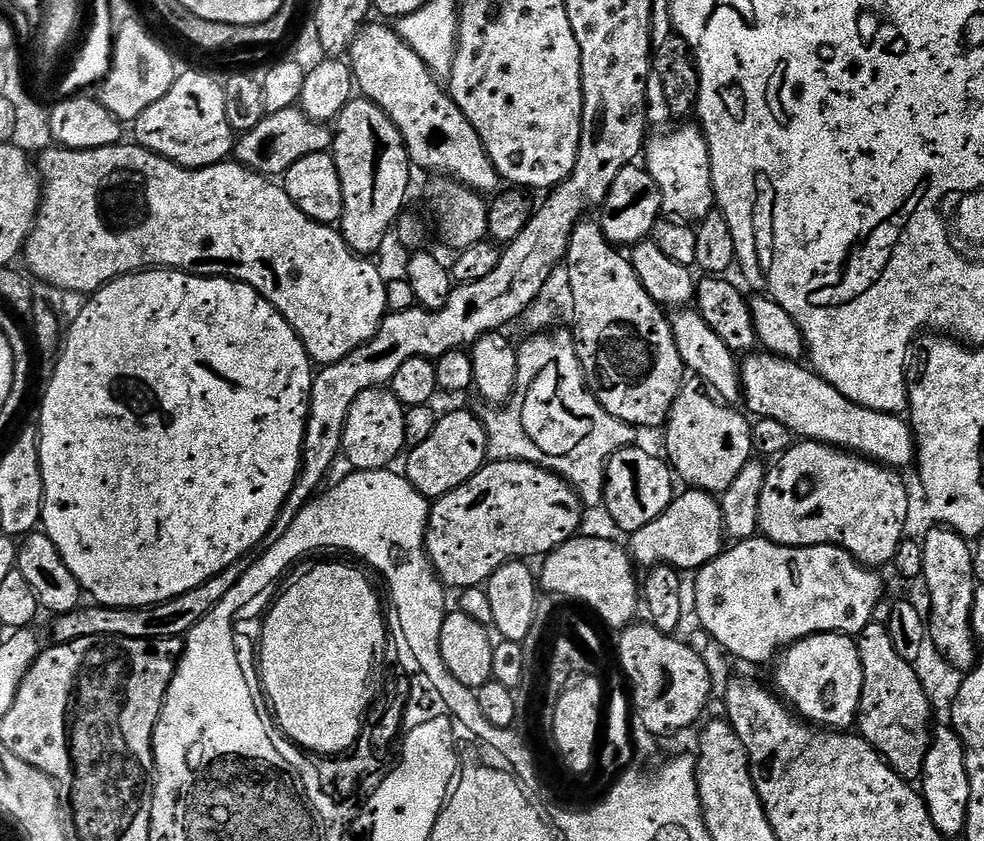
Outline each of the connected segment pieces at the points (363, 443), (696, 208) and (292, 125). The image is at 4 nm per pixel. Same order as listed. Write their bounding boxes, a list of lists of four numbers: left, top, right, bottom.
[[343,387,407,472],[646,126,717,222],[234,106,334,178]]

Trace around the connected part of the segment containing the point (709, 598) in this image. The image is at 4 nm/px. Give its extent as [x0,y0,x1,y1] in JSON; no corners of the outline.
[696,538,884,664]

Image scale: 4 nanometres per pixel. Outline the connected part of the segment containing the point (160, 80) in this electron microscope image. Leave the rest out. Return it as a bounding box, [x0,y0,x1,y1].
[98,18,178,122]

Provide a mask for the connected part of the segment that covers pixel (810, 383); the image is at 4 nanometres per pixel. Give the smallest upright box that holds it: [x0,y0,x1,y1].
[740,351,918,470]

